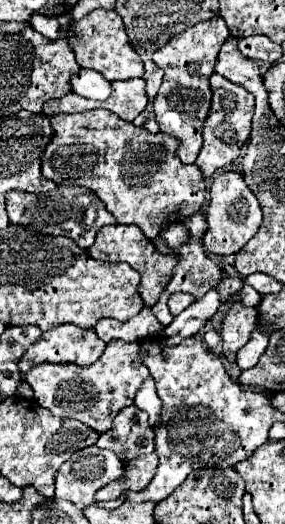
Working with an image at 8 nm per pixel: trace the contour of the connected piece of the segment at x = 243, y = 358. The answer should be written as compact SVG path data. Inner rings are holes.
M261 326L251 334L251 340L243 346L243 350L237 352L237 366L241 370L249 370L257 364L257 360L261 358L261 354L265 352L267 348L267 340L269 340L269 334L265 334L261 330Z

